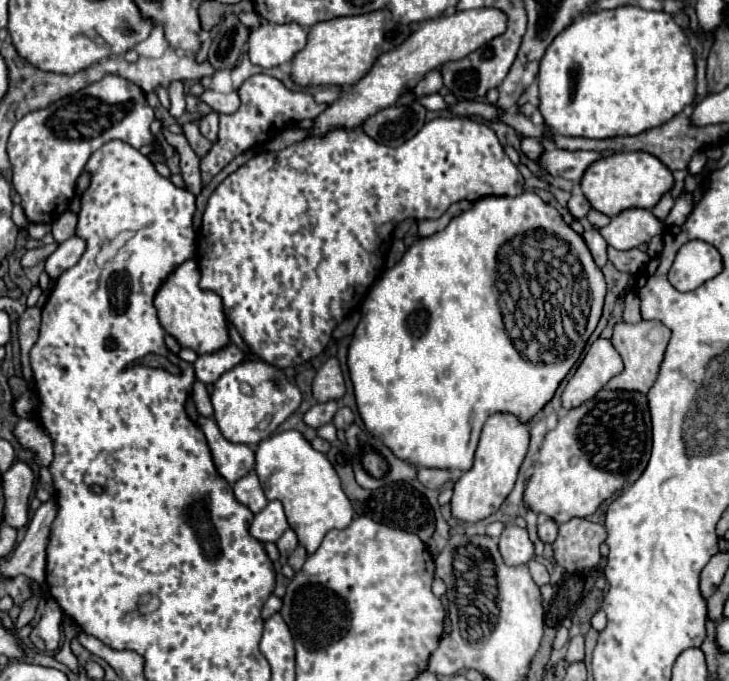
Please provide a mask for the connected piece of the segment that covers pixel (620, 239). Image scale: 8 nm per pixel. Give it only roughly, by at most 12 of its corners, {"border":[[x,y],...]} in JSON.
{"border":[[633,207],[599,231],[625,251],[661,235],[665,223]]}

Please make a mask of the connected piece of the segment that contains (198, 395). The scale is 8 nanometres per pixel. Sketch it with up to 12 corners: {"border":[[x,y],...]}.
{"border":[[193,385],[193,401],[199,415],[211,417],[213,407],[207,387]]}

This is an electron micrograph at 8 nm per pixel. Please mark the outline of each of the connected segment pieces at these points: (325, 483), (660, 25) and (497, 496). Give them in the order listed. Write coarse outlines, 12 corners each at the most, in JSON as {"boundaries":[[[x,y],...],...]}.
{"boundaries":[[[299,431],[259,443],[259,481],[313,555],[353,507]],[[665,11],[579,15],[547,47],[559,135],[659,127],[695,99]],[[491,415],[475,463],[455,483],[451,517],[499,511],[529,447],[529,427]]]}

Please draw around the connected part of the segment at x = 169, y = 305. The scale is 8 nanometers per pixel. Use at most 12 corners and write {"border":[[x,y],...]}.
{"border":[[195,259],[155,295],[163,329],[197,355],[231,343],[221,297]]}

